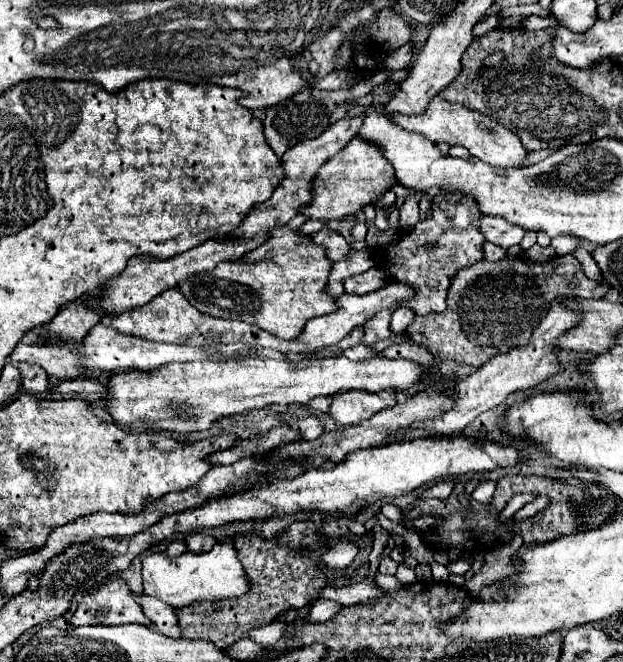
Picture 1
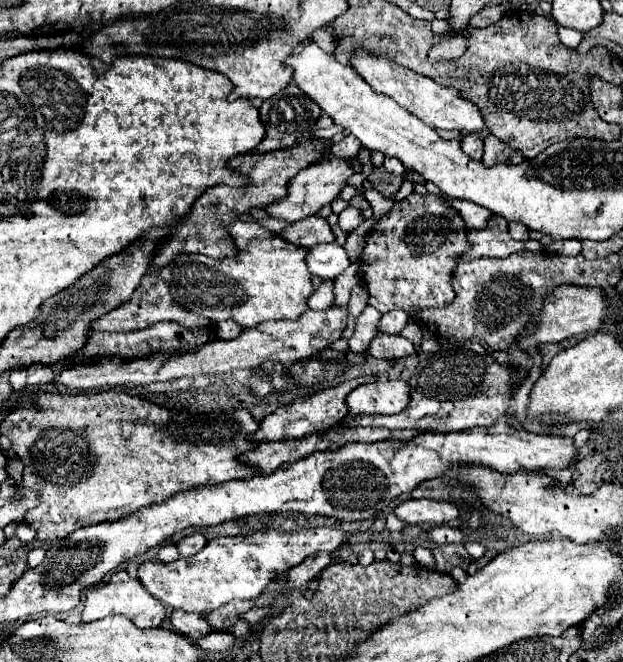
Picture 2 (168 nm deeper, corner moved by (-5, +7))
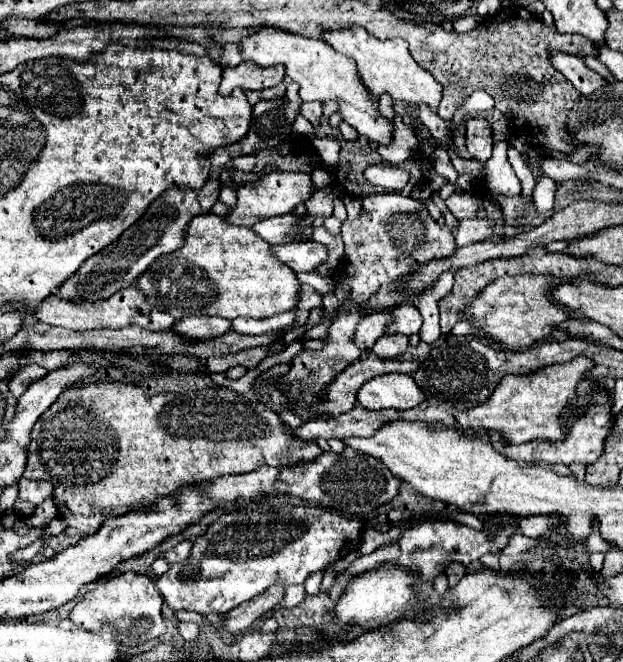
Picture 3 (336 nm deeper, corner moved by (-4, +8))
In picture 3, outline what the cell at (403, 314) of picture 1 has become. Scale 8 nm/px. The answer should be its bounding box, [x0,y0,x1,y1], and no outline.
[354,312,392,350]

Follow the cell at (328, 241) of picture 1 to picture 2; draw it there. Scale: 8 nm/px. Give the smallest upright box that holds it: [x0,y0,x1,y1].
[279,215,335,247]

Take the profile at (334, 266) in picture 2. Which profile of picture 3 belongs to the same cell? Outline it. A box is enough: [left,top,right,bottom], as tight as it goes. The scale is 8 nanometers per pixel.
[272,242,326,272]

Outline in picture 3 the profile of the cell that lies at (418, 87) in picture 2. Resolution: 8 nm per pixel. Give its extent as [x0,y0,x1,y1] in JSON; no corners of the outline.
[322,26,442,112]

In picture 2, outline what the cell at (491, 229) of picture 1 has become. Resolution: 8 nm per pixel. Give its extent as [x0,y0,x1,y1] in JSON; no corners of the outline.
[451,201,493,229]

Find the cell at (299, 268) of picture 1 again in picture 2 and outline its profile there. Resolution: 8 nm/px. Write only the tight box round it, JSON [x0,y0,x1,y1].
[159,221,313,327]

